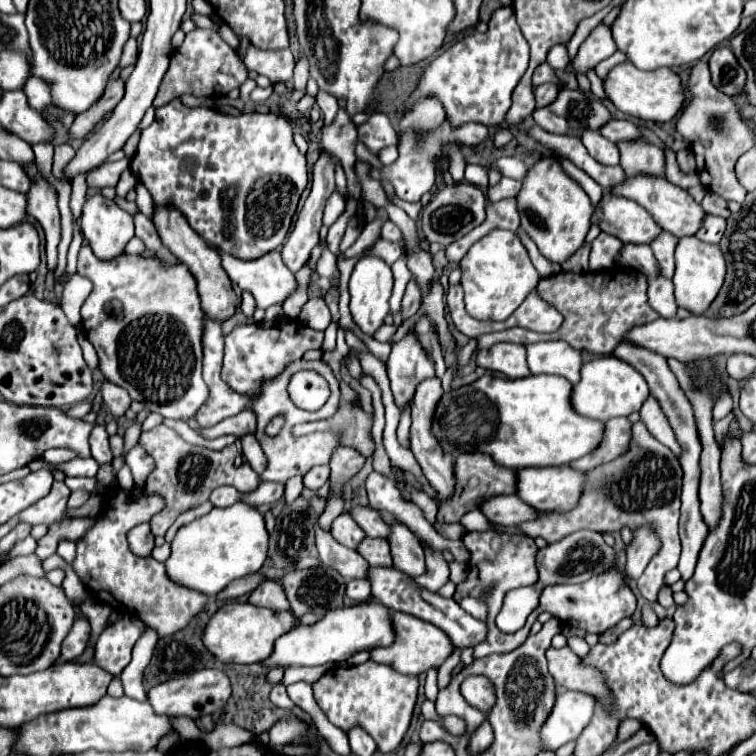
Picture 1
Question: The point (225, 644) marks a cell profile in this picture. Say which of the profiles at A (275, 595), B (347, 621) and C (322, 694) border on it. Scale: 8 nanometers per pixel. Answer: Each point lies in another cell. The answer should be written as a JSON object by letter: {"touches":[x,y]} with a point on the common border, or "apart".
{"A":{"touches":[267,607]},"B":{"touches":[276,639]},"C":"apart"}

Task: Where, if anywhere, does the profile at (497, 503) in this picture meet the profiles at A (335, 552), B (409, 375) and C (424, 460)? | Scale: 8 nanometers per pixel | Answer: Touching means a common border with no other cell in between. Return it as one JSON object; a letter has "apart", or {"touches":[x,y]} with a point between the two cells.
{"A":"apart","B":"apart","C":"apart"}

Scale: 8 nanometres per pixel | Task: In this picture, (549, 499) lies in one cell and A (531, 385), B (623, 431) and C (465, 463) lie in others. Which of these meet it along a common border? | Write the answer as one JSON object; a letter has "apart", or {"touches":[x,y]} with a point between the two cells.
{"A":{"touches":[542,466]},"B":{"touches":[575,469]},"C":{"touches":[515,480]}}

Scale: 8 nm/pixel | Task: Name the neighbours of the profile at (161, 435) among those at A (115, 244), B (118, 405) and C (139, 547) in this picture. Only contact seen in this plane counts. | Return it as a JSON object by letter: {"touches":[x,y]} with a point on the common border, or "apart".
{"A":"apart","B":"apart","C":{"touches":[150,530]}}

